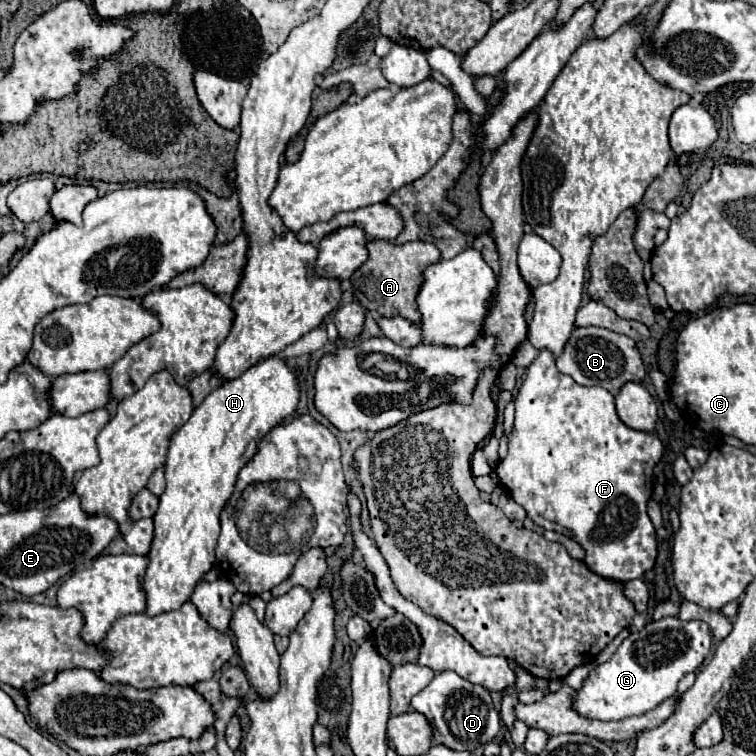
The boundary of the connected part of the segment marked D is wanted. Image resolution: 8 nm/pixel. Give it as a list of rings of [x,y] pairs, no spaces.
[[[455,671],[437,673],[433,681],[411,699],[411,707],[431,721],[433,741],[455,751],[473,751],[475,747],[493,741],[501,727],[501,717],[493,707],[489,691],[459,677]]]

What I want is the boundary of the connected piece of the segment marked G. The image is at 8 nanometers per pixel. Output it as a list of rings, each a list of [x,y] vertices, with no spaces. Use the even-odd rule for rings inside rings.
[[[679,617],[651,621],[641,631],[631,633],[607,663],[597,665],[589,673],[577,691],[573,707],[583,717],[601,721],[643,715],[643,711],[655,709],[677,693],[677,683],[703,663],[711,643],[713,635],[705,621],[681,621]]]

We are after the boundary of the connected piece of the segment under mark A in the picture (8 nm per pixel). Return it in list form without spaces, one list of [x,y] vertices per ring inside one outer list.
[[[369,241],[369,259],[351,275],[351,283],[355,289],[355,299],[369,311],[391,317],[403,315],[403,319],[419,325],[419,309],[415,307],[415,295],[423,285],[425,267],[437,263],[441,259],[439,249],[433,243],[411,241],[405,245],[395,245],[391,241]]]

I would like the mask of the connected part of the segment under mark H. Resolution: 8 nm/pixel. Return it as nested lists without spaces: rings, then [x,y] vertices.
[[[267,357],[265,361],[249,367],[237,379],[223,381],[213,389],[205,401],[193,411],[189,421],[171,437],[165,463],[167,489],[159,499],[159,509],[153,517],[155,539],[149,551],[149,567],[143,579],[143,589],[147,593],[147,615],[159,615],[179,609],[189,601],[195,585],[215,563],[215,545],[219,537],[219,513],[235,489],[239,471],[253,459],[259,439],[277,427],[285,417],[289,417],[299,403],[299,369],[289,367],[281,357]]]

